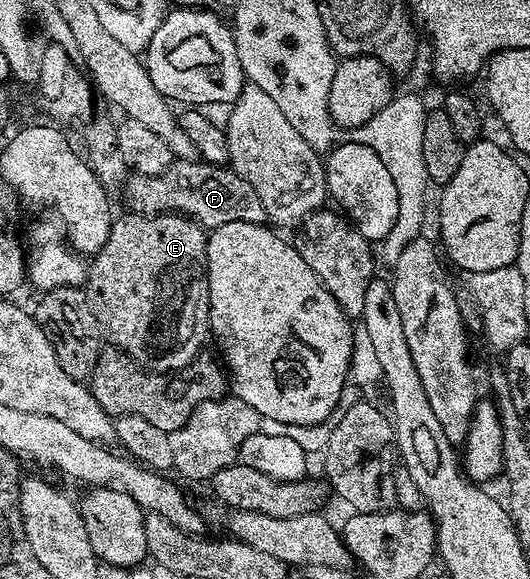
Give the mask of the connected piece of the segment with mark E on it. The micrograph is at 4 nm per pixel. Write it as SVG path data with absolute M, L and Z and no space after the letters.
M127 212L123 218L115 217L110 224L108 240L104 240L104 248L93 255L86 272L84 289L86 299L100 324L105 341L111 346L117 346L124 351L132 361L141 366L147 372L155 374L169 374L183 370L189 366L199 354L203 353L202 346L211 337L210 332L210 289L208 288L208 276L206 275L206 239L207 231L191 218L183 217L177 213L160 214L157 217L143 216L138 212Z

